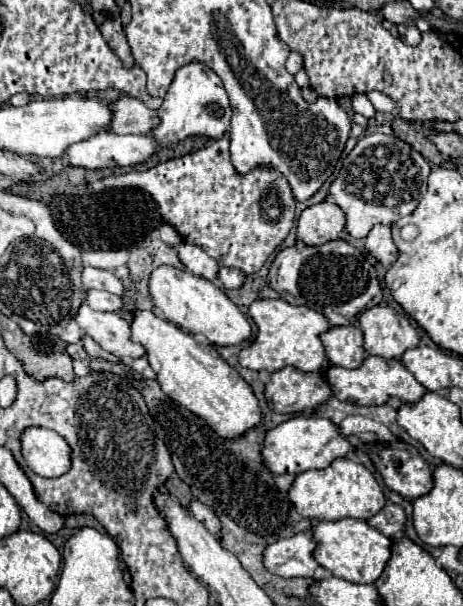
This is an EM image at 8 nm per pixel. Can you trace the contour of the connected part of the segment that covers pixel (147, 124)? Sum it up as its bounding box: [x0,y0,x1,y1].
[109,98,161,134]

